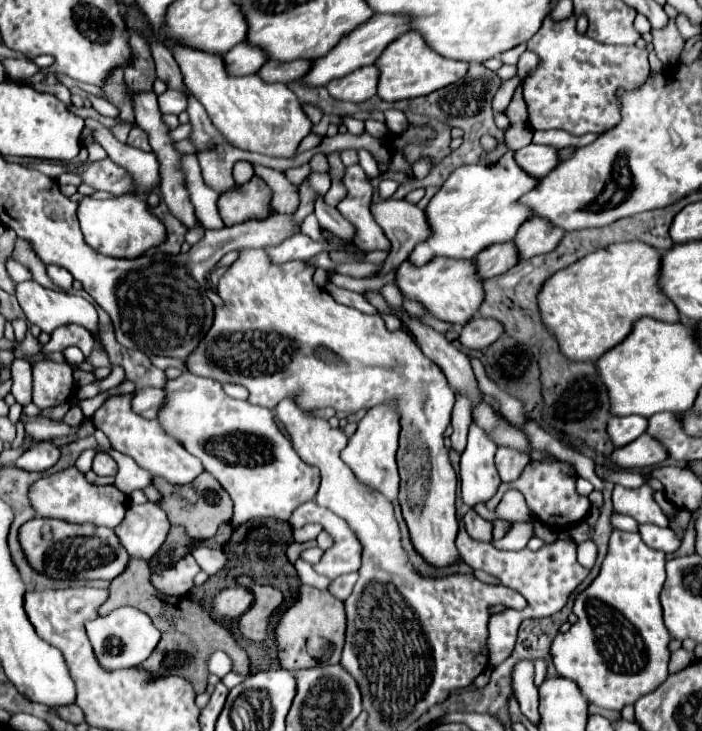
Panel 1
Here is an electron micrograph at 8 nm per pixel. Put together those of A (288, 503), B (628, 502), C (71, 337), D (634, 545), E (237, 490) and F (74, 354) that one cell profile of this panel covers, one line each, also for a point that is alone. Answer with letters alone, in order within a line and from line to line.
A E
B
C
D
F

